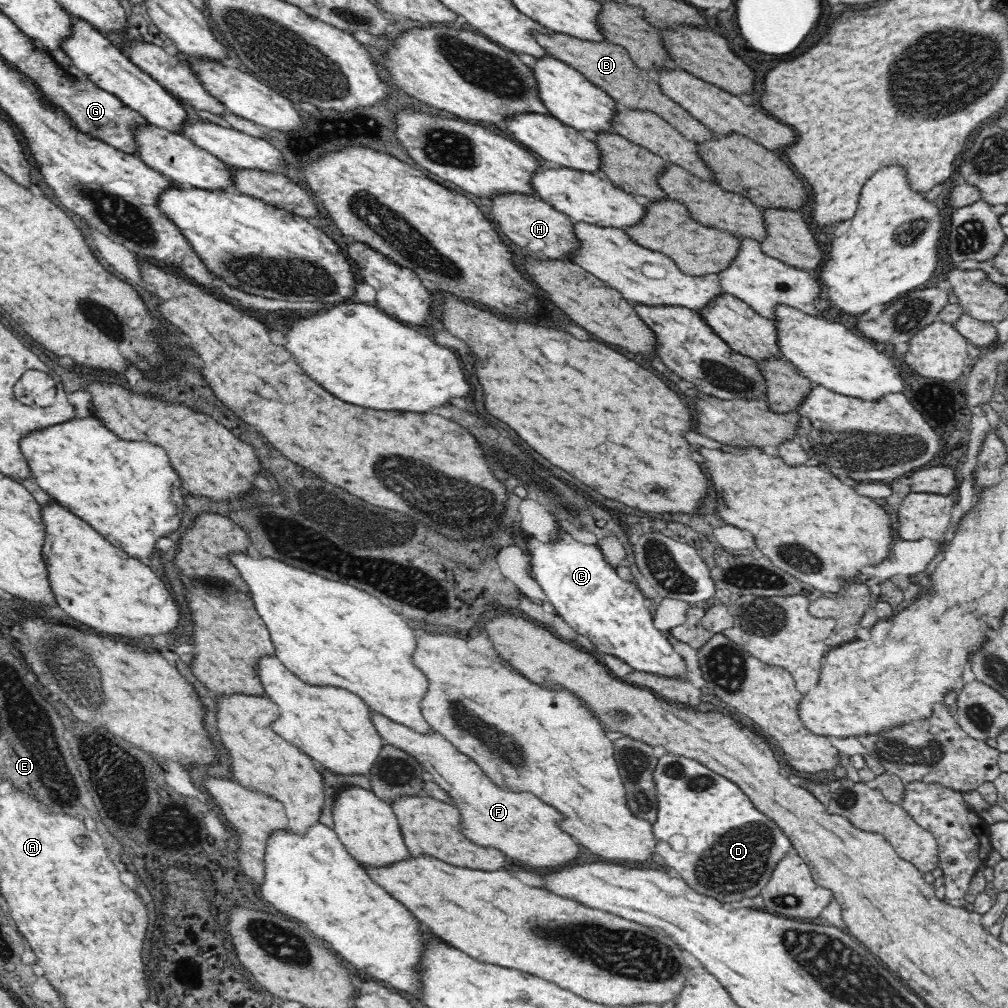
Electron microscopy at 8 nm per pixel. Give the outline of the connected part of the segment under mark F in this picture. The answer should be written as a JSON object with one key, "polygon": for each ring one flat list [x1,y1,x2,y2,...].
{"polygon":[[370,712,374,726,377,728,378,734,386,745,395,746,404,753,414,757,425,767,426,772,433,776,433,781,442,788,442,790,451,796,453,804,459,810,462,823,462,834,472,840,472,842,482,847,496,848,502,851,508,858,520,860,522,864,536,868,536,870,552,870,564,864,570,864,574,860,578,860,580,856,580,848,578,844,572,840,570,834,566,834,561,828,561,820,563,816,549,804,543,803,537,796,530,792,514,792,506,787,498,787,482,769,476,764,476,761,470,759,466,754,462,754,448,744,438,732,418,733,410,727,390,721,384,718,378,712]]}

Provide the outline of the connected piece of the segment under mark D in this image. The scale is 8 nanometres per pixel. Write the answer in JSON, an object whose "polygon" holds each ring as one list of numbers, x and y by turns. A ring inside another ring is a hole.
{"polygon":[[667,753,658,759,653,781,658,799,658,818,653,821,653,833,658,840,655,853,660,854,666,865,674,868,698,894,723,903,736,902,742,898,752,899,760,895,768,884,777,862,787,852,794,850,780,828,762,812,758,812,734,782,718,776,697,760]]}

